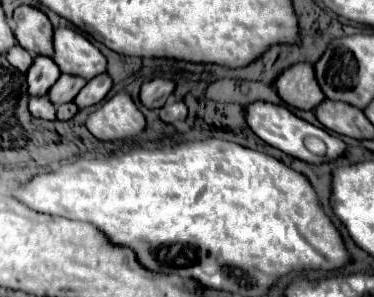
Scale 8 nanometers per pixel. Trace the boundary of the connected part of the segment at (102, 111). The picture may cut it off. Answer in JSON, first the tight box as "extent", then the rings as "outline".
{"extent":[87,90,145,140],"outline":[[[121,90],[89,114],[87,128],[99,140],[121,140],[139,134],[145,128],[145,116],[131,94]]]}

